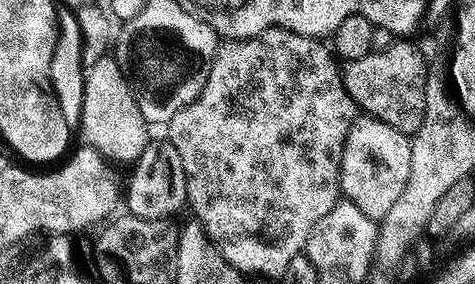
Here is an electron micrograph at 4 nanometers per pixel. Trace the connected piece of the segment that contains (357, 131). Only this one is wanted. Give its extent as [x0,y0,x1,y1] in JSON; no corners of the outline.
[341,115,411,219]

